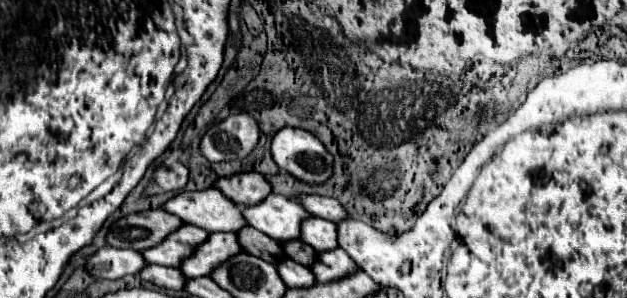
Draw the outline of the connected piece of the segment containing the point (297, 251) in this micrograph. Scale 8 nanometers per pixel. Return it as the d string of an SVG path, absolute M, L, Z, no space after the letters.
M301 240L283 242L281 246L283 246L283 252L285 252L291 260L295 260L295 262L299 262L299 264L303 264L303 266L309 266L311 262L315 262L317 252L315 252L311 246L307 246L305 242L301 242Z

